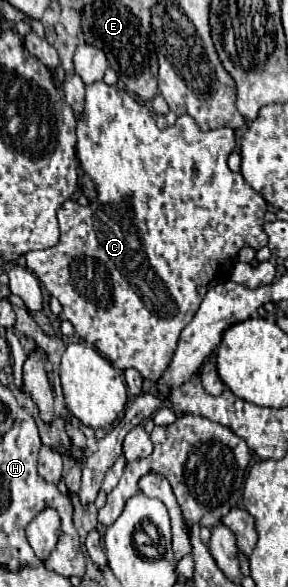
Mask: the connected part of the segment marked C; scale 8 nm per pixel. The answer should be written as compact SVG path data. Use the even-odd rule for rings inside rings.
M96 81L90 83L86 87L86 99L84 99L84 111L78 117L78 127L76 127L76 157L80 161L80 167L84 169L84 173L90 175L90 179L94 181L94 185L98 187L98 201L92 205L78 205L76 201L66 201L60 209L58 209L58 221L60 221L60 241L58 245L50 247L50 249L42 249L42 251L30 251L28 253L28 269L32 273L38 275L40 283L46 287L46 291L56 297L64 311L64 319L68 319L78 337L92 343L104 357L108 357L108 361L118 367L118 369L136 369L142 377L150 379L150 381L158 381L160 375L164 373L164 369L168 367L180 331L192 321L194 313L198 311L208 287L218 279L218 281L226 281L228 279L228 269L234 267L236 263L236 255L242 247L250 245L254 249L262 249L268 243L268 237L264 235L264 213L266 213L266 201L258 191L252 191L252 187L248 187L248 183L244 181L242 173L234 173L228 169L228 157L236 147L234 141L234 129L232 127L222 127L222 129L214 129L214 131L200 131L200 127L196 125L196 121L188 115L178 117L174 127L168 127L164 131L160 131L156 127L156 121L150 113L150 109L138 101L134 101L128 93L120 91L116 85L106 85L104 81Z

